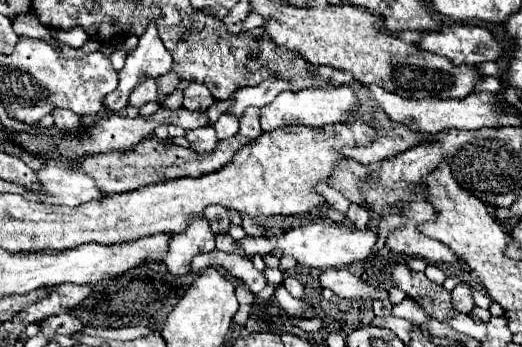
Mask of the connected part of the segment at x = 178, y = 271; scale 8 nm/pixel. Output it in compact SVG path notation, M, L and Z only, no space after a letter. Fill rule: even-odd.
M196 215L186 231L172 235L170 245L168 245L168 253L166 253L166 267L170 273L174 275L184 275L188 273L188 261L196 255L196 253L206 253L214 249L214 241L216 241L216 233L210 229L210 223L204 215Z

